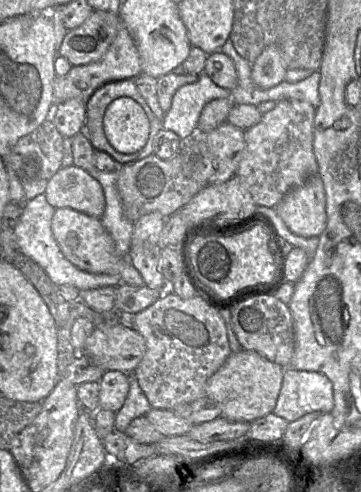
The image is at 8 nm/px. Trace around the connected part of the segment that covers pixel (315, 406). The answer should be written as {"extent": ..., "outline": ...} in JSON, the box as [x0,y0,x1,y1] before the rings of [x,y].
{"extent":[273,367,334,423],"outline":[[[284,367],[281,390],[273,413],[289,423],[312,413],[328,413],[334,407],[333,385],[323,373]]]}

